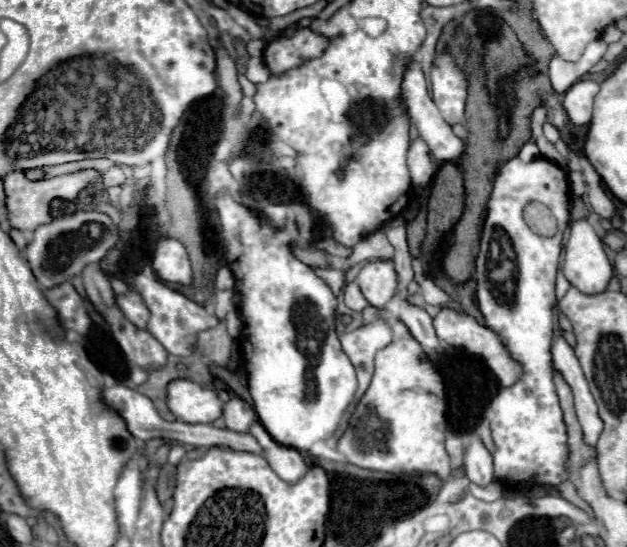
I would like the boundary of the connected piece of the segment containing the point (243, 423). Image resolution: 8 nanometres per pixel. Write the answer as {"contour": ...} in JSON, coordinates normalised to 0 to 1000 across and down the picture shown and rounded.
{"contour":[[[368,726],[356,744],[356,762],[359,762],[362,784],[391,792],[410,759],[407,759],[407,748],[394,733],[381,726]]]}

